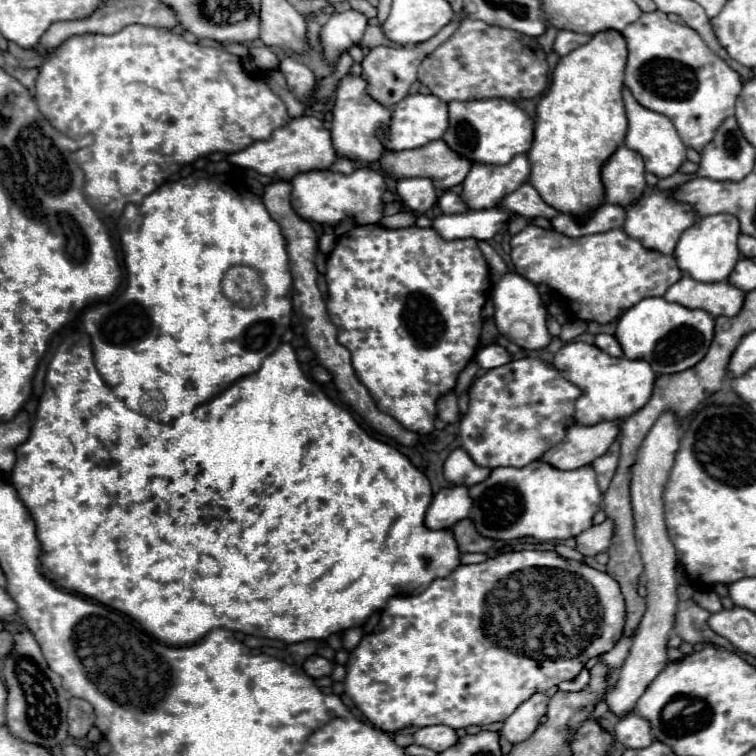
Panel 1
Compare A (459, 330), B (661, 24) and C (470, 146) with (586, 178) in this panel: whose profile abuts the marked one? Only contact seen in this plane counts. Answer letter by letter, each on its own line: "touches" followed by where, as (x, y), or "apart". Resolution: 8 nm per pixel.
A: apart
B: touches (627, 57)
C: touches (532, 136)

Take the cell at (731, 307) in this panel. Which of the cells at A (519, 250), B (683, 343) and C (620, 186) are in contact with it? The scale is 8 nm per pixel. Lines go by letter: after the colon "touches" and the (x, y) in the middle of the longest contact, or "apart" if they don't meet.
A: touches (672, 284)
B: touches (688, 307)
C: apart

